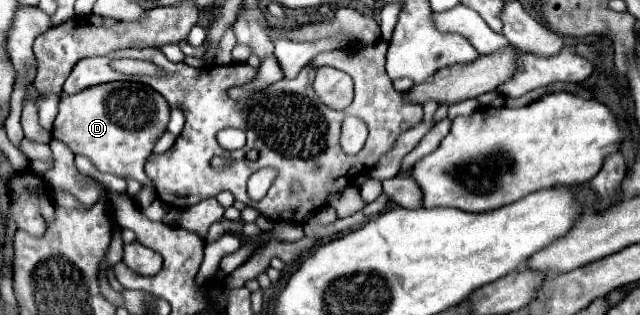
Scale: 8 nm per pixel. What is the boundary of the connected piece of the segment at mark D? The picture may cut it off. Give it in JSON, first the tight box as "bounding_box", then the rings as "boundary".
{"bounding_box":[52,82,170,188],"boundary":[[[106,82],[78,94],[60,94],[52,138],[66,144],[74,154],[86,156],[100,172],[132,178],[142,186],[154,188],[154,182],[144,172],[144,162],[152,154],[156,140],[166,132],[168,122],[170,106],[150,86],[140,82]]]}

